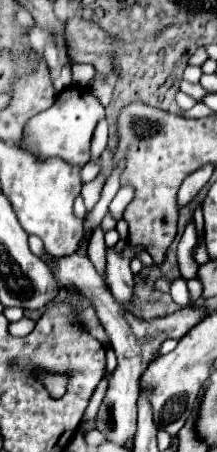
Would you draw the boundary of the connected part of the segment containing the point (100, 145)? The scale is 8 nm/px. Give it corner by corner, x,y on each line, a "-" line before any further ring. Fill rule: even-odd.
102,118
92,136
92,158
94,160
102,154
102,150
106,148
106,142
108,142
108,122
106,122
106,118

